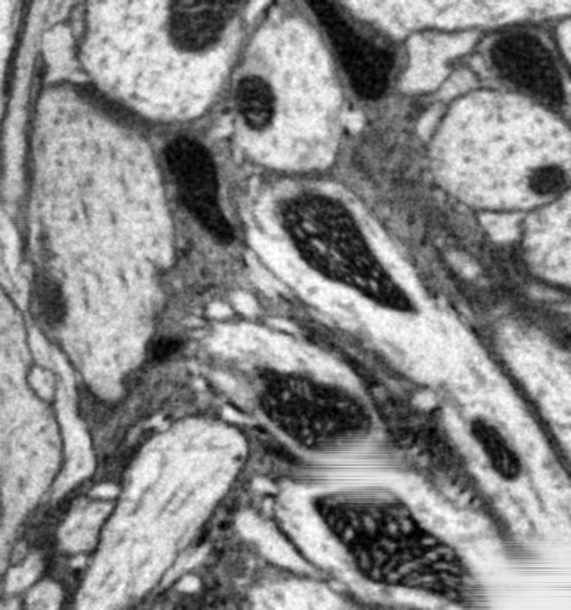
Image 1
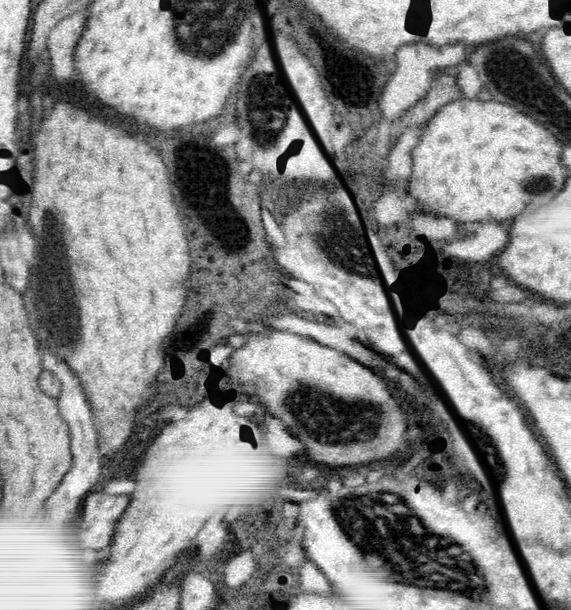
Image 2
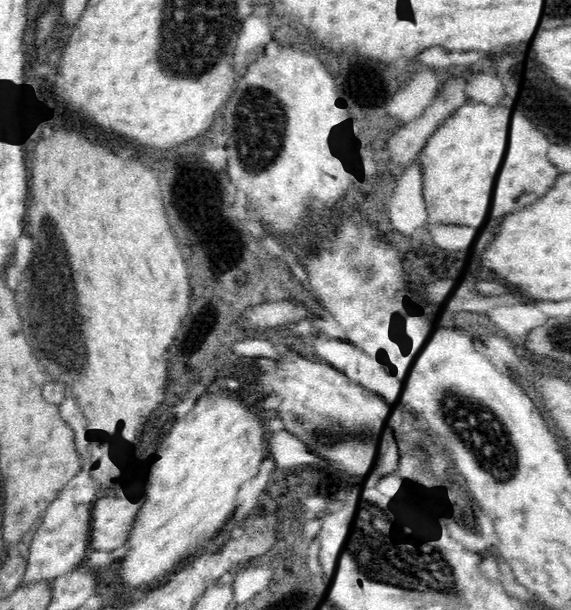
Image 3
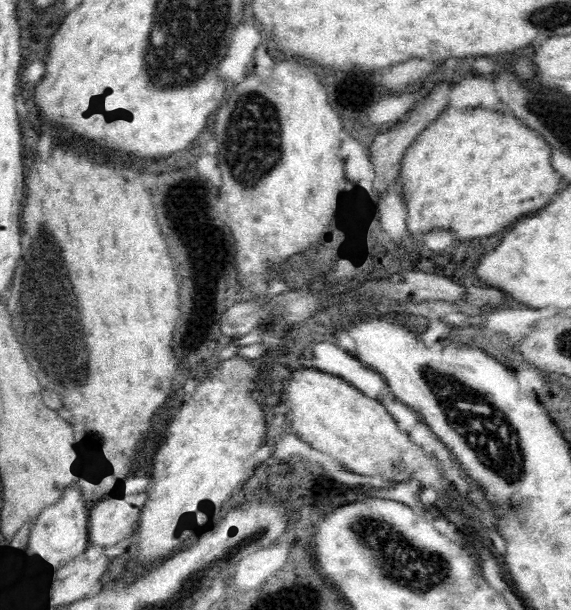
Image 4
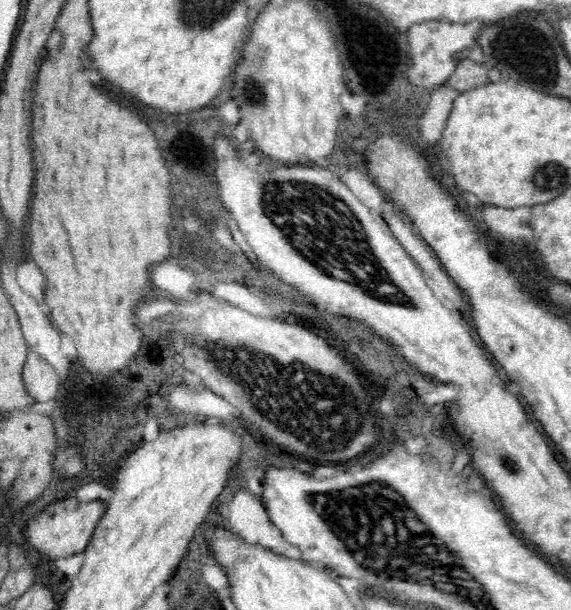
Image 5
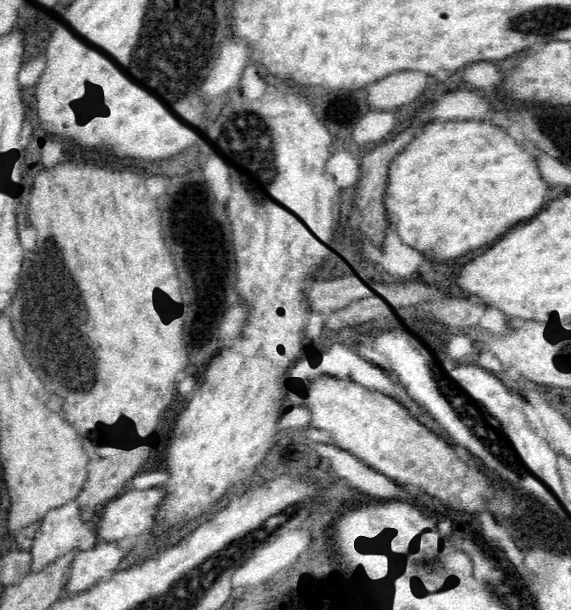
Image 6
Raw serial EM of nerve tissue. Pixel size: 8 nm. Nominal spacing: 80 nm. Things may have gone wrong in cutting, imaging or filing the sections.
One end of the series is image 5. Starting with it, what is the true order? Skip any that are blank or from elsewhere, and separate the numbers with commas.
5, 1, 2, 3, 4, 6

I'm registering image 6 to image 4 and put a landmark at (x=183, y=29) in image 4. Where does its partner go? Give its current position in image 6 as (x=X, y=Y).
(x=174, y=38)

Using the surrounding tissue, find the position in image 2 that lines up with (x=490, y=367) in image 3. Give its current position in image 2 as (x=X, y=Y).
(x=484, y=377)

